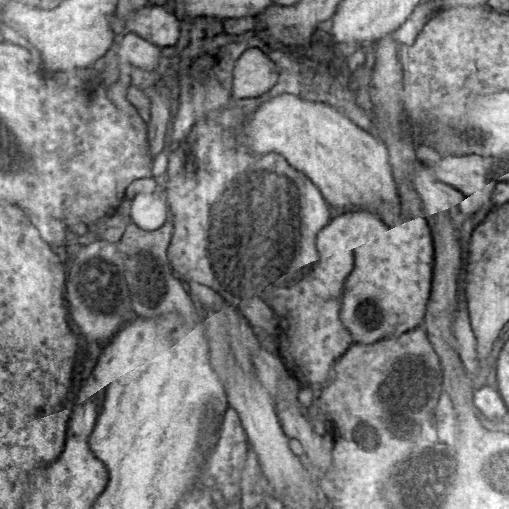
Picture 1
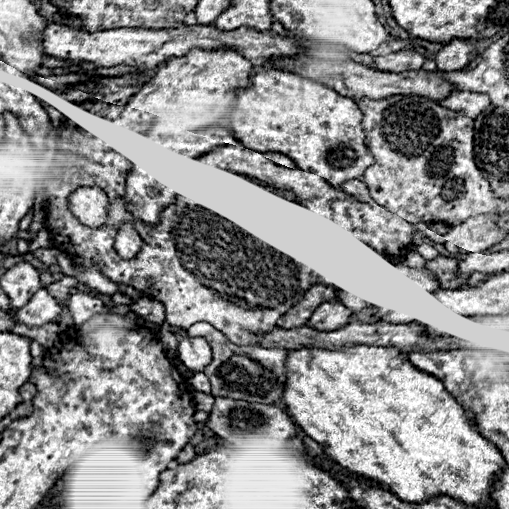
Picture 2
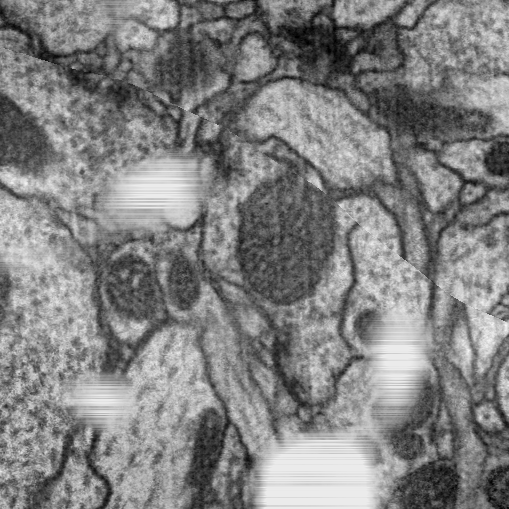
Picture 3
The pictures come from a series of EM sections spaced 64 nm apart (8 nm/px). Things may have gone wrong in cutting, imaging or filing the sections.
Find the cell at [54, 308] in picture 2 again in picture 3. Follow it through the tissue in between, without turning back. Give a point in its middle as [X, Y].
[132, 34]

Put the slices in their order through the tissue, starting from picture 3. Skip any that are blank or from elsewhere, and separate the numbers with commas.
3, 1, 2

